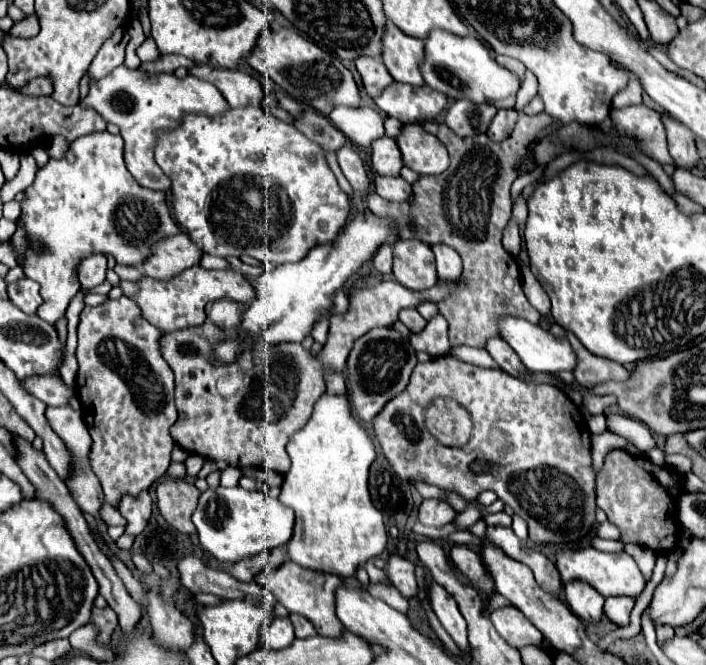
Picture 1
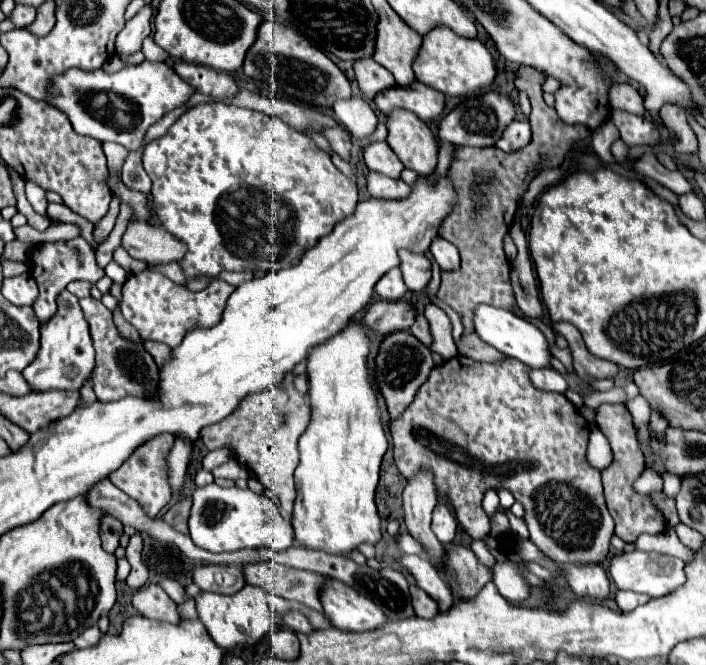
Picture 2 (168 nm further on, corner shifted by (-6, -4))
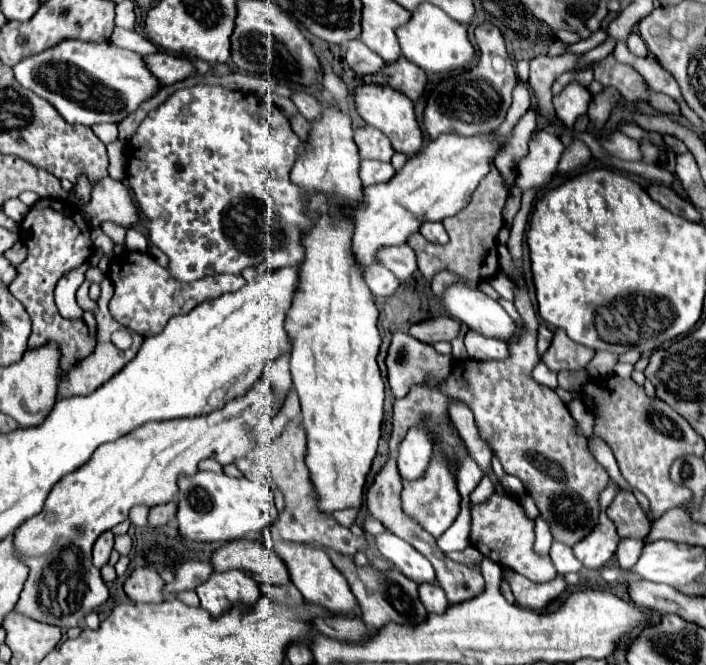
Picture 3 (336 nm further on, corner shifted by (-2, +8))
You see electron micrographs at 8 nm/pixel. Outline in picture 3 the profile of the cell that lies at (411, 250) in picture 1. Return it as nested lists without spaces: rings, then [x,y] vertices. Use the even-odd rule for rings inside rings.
[[[407,244],[381,248],[375,258],[379,264],[383,264],[387,270],[391,270],[399,282],[405,282],[417,270],[415,252]]]

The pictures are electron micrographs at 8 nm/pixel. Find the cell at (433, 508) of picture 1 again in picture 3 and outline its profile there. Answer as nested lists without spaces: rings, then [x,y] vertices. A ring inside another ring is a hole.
[[[439,450],[433,452],[427,472],[419,480],[411,480],[411,482],[403,480],[401,504],[403,504],[403,512],[407,512],[407,516],[411,516],[415,522],[419,522],[419,526],[425,528],[435,538],[439,538],[455,522],[455,518],[461,510],[461,494],[457,490],[457,482],[451,472],[449,458],[443,452],[439,452]]]

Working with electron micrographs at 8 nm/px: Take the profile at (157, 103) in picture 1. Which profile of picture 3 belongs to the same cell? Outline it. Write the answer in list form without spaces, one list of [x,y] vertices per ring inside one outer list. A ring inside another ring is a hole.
[[[61,40],[39,54],[19,60],[19,64],[13,66],[13,72],[23,88],[51,102],[69,124],[85,126],[101,122],[119,124],[137,110],[143,100],[155,96],[159,88],[155,76],[145,68],[141,54],[117,48],[111,42],[95,44],[83,40]]]

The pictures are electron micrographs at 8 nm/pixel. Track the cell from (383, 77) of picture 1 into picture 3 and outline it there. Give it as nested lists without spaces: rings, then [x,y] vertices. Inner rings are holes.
[[[359,38],[349,42],[349,50],[347,50],[347,64],[359,74],[375,74],[377,70],[381,70],[385,66],[383,58],[379,58],[373,50],[369,50]]]

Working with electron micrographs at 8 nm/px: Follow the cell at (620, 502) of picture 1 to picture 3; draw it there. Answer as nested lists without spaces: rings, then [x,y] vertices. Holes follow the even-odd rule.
[[[621,490],[619,494],[615,494],[615,500],[611,502],[607,514],[615,522],[617,532],[623,538],[627,536],[627,538],[643,540],[651,528],[651,522],[647,520],[639,502],[627,490]]]

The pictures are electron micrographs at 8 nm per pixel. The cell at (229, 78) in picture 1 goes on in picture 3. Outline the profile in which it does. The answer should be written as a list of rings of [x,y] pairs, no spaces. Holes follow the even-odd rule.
[[[169,52],[147,54],[147,56],[143,56],[143,62],[147,64],[149,72],[159,80],[161,86],[181,82],[195,72],[193,64],[187,58],[179,58],[179,56],[173,56]]]

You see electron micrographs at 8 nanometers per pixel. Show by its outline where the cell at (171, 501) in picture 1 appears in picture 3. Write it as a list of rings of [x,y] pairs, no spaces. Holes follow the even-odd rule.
[[[169,502],[169,504],[163,504],[163,506],[153,506],[149,510],[149,526],[155,528],[155,526],[175,526],[175,512],[177,512],[177,504],[175,502]]]

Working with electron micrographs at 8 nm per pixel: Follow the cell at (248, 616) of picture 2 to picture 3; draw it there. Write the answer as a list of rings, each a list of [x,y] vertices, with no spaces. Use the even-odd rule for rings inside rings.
[[[241,570],[213,572],[207,582],[195,588],[195,592],[201,600],[201,608],[211,616],[219,616],[239,602],[251,606],[261,596],[259,584]]]

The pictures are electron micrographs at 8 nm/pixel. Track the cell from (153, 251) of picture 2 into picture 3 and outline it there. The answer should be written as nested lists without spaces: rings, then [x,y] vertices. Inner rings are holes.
[[[109,176],[93,186],[91,202],[81,210],[81,214],[91,226],[101,226],[101,222],[111,220],[129,228],[139,220],[139,212],[129,188],[123,186],[123,182],[111,180]]]

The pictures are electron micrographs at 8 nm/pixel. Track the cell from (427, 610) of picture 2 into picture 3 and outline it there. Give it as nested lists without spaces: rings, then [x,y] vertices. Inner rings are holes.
[[[421,584],[419,586],[419,598],[423,602],[423,606],[427,608],[427,612],[445,612],[449,602],[445,598],[445,592],[439,584]]]

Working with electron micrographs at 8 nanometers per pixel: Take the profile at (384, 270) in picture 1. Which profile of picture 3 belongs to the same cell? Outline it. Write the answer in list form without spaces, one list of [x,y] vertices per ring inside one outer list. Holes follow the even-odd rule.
[[[371,264],[365,268],[365,282],[371,288],[373,296],[391,296],[399,288],[399,280],[383,266]]]

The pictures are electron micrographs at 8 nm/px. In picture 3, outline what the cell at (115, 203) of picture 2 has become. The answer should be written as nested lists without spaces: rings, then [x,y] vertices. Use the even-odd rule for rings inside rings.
[[[95,124],[93,132],[103,140],[103,144],[117,140],[117,124]]]

